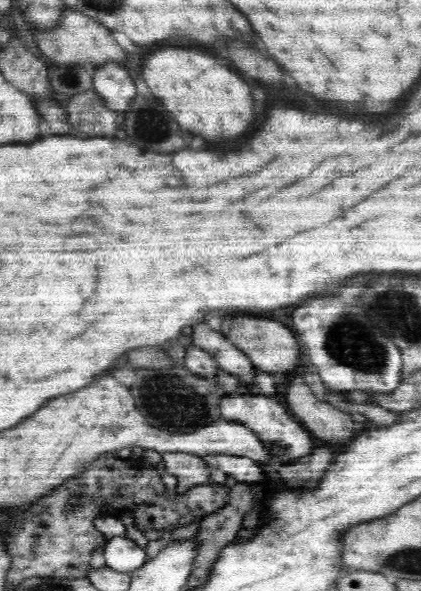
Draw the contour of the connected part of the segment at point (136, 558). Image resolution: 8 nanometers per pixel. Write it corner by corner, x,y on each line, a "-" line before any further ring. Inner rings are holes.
126,535
115,536
103,549
105,565
114,571
131,572
142,567
149,557
145,548
138,546

